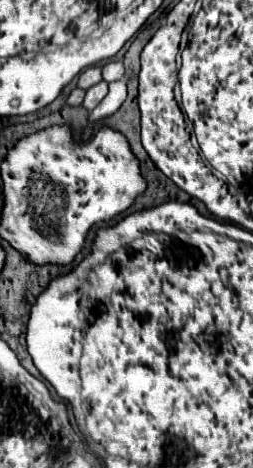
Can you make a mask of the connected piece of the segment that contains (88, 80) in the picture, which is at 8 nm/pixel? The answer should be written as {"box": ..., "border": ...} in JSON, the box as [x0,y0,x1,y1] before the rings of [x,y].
{"box":[79,66,103,90],"border":[[[89,66],[89,68],[85,68],[83,72],[81,72],[81,76],[79,76],[79,88],[83,88],[83,90],[87,90],[87,88],[91,88],[93,84],[97,84],[97,82],[101,82],[103,78],[101,78],[101,66]]]}

